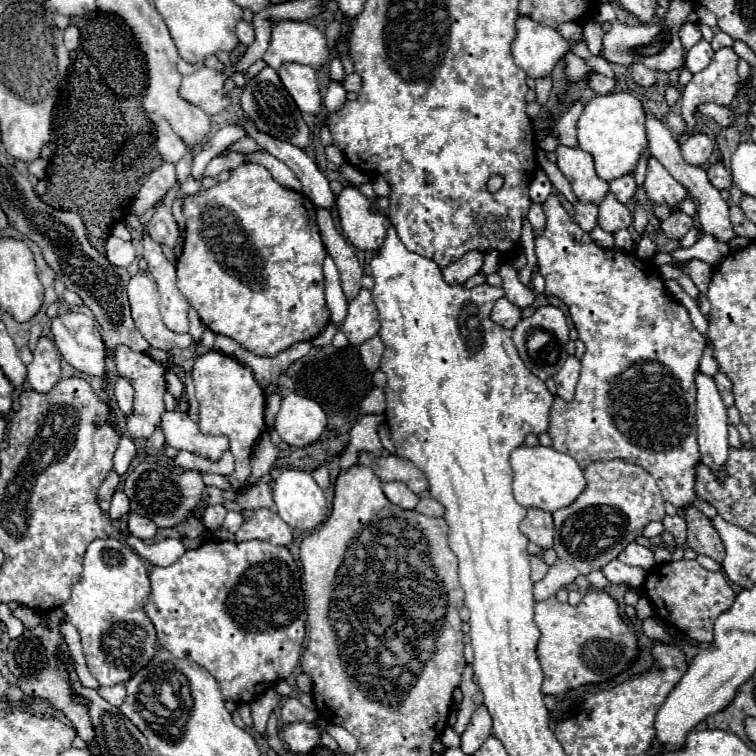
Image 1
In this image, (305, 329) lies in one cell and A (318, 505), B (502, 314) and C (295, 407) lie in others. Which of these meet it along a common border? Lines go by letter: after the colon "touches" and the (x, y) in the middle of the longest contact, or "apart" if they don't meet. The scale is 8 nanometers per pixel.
A: apart
B: apart
C: apart

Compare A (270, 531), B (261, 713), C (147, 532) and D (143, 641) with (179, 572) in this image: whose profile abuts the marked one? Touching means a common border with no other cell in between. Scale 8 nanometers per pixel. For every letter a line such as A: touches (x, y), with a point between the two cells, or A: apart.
A: touches (256, 539)
B: touches (259, 694)
C: apart
D: touches (147, 613)

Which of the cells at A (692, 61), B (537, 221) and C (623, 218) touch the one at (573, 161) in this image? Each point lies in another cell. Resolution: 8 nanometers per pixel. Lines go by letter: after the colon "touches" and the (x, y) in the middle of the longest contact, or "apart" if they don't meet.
A: apart
B: apart
C: touches (603, 198)

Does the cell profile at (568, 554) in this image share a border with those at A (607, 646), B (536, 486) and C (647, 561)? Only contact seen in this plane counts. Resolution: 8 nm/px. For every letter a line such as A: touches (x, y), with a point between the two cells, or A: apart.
A: touches (546, 598)
B: touches (577, 496)
C: touches (623, 548)

